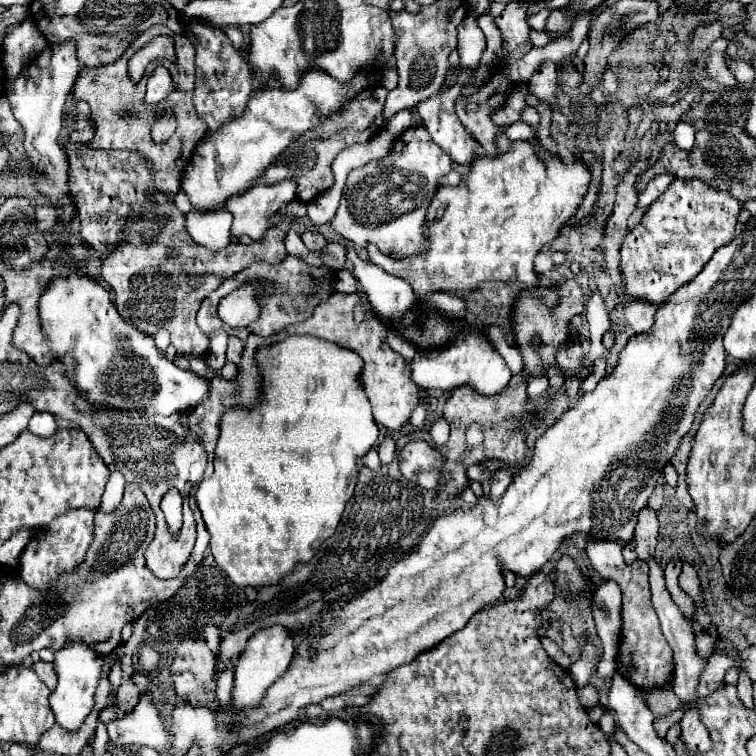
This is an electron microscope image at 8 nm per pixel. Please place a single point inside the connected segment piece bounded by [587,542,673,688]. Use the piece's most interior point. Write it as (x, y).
(645, 659)

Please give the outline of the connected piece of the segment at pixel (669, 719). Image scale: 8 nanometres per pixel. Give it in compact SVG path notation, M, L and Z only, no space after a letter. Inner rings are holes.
M671 712L669 716L655 720L655 730L659 732L659 736L665 736L665 732L669 730L669 726L671 726L671 724L675 724L675 722L677 722L677 718L679 718L679 714L677 714L677 712Z

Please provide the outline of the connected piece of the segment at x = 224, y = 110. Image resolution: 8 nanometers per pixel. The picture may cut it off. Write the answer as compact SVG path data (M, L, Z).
M191 22L185 26L185 34L193 40L193 46L197 50L195 56L195 90L193 90L193 104L197 110L197 116L207 122L209 130L215 132L227 120L233 120L241 116L251 92L251 68L243 54L231 46L231 40L225 36L225 32L215 30L213 26L205 22Z

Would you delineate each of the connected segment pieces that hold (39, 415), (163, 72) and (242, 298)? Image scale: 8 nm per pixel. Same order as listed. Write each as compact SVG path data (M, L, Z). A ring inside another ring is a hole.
M35 412L33 418L29 420L29 428L31 434L41 436L41 438L49 438L57 432L57 422L49 412Z
M157 66L153 70L153 74L147 78L147 94L145 94L145 102L153 102L159 104L161 100L167 98L167 94L171 92L173 84L171 84L171 76L169 70L165 66Z
M247 284L233 294L225 296L218 306L218 316L228 326L245 328L259 316L259 304L255 290L259 284Z

